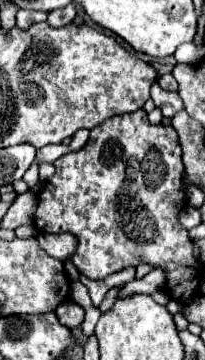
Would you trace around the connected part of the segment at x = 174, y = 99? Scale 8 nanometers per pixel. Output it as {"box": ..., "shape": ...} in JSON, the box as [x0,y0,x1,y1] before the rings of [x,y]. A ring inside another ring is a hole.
{"box":[151,83,183,117],"shape":[[[155,83],[151,87],[151,99],[153,99],[155,107],[161,109],[163,117],[173,117],[173,113],[183,109],[183,101],[179,99],[177,91],[165,91],[159,87],[159,83]]]}

